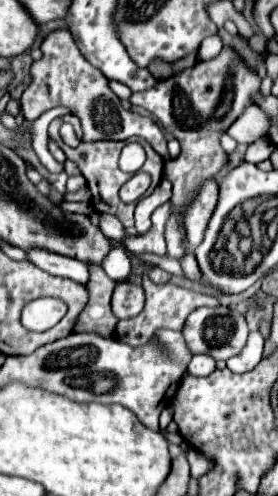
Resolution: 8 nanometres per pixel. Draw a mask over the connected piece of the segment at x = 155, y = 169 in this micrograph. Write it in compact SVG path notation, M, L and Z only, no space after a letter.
M130 138L130 140L136 140L136 142L140 142L142 146L144 146L144 150L146 150L146 162L144 162L144 166L142 166L142 170L144 172L148 172L150 176L152 176L152 184L150 184L150 188L154 190L158 184L160 184L160 180L162 180L162 170L164 170L164 158L154 150L154 148L150 148L150 144L148 142L144 142L144 138Z

